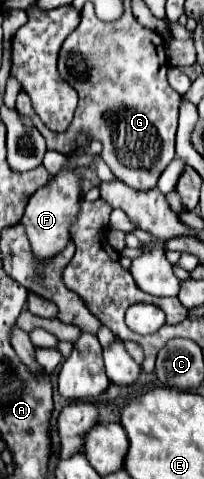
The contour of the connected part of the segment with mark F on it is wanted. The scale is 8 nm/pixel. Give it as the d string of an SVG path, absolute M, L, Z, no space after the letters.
M62 169L50 183L46 183L44 187L40 187L28 201L24 217L22 217L22 225L26 227L28 239L32 243L32 251L38 259L48 261L50 257L54 257L56 253L60 253L68 239L70 239L70 223L74 221L76 213L78 213L78 203L80 203L80 177L76 171L72 169Z

